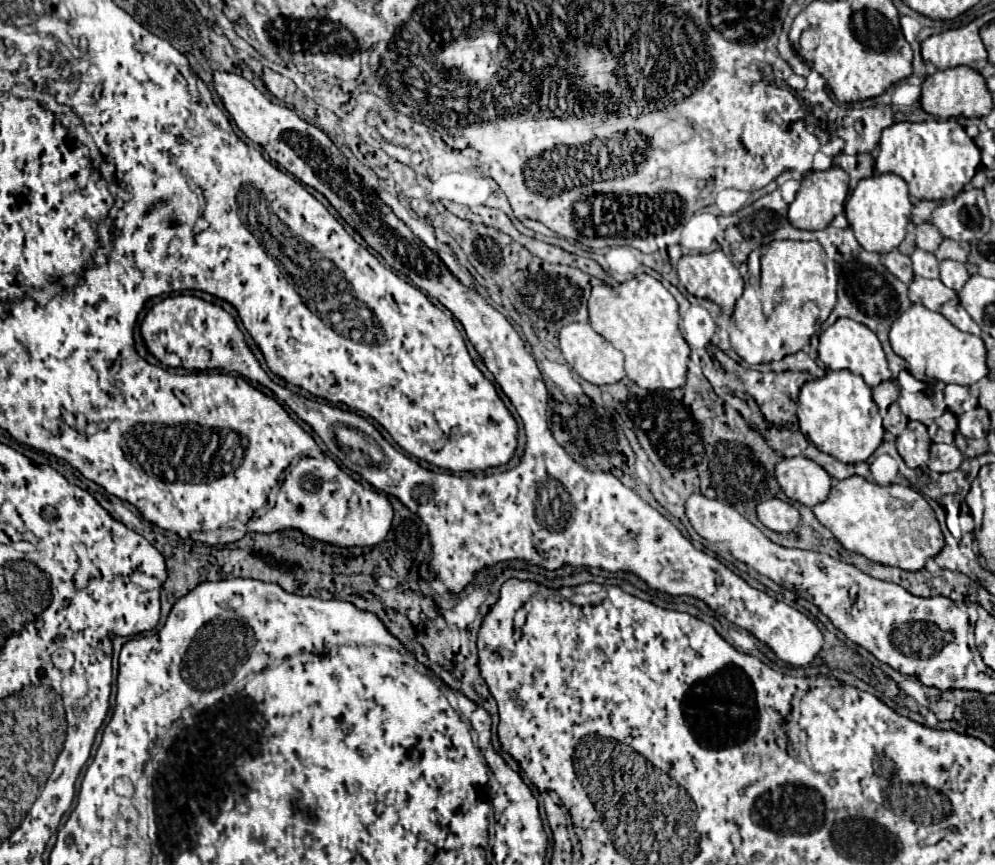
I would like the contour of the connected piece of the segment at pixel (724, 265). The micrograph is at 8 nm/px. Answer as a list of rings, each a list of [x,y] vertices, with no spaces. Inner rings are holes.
[[[709,252],[709,254],[687,254],[677,264],[677,274],[681,286],[695,298],[707,298],[713,300],[725,314],[733,314],[737,298],[743,294],[743,278],[739,270],[731,264],[731,260],[721,252]]]

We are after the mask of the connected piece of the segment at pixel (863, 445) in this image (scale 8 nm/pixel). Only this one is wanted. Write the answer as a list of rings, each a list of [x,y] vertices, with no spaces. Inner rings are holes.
[[[837,370],[837,372],[827,372],[823,378],[817,378],[813,382],[805,382],[799,400],[797,400],[797,418],[801,432],[825,454],[831,454],[839,462],[845,464],[857,464],[865,462],[883,442],[883,424],[881,424],[881,414],[879,408],[871,396],[871,388],[865,384],[865,380],[849,370]]]

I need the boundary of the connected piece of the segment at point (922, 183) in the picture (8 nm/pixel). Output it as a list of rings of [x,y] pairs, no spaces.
[[[929,120],[921,124],[895,122],[883,130],[879,156],[875,158],[875,170],[901,176],[909,186],[909,194],[917,200],[955,198],[971,182],[979,164],[979,148],[957,120]]]

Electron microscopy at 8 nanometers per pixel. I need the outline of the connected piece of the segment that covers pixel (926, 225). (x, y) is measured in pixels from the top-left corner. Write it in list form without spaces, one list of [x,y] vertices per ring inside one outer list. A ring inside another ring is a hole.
[[[923,222],[917,226],[917,248],[935,252],[941,242],[943,242],[943,236],[937,232],[937,228],[931,222]]]

